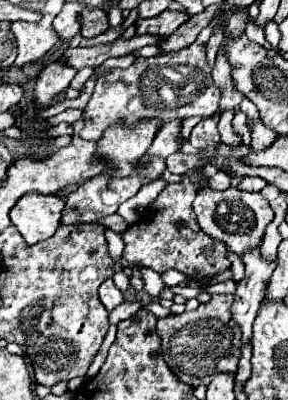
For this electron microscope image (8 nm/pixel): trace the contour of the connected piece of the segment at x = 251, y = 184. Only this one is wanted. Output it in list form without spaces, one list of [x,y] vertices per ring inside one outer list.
[[[242,178],[242,182],[240,182],[238,188],[248,190],[248,192],[260,192],[264,186],[266,186],[266,182],[260,180],[260,178]]]

